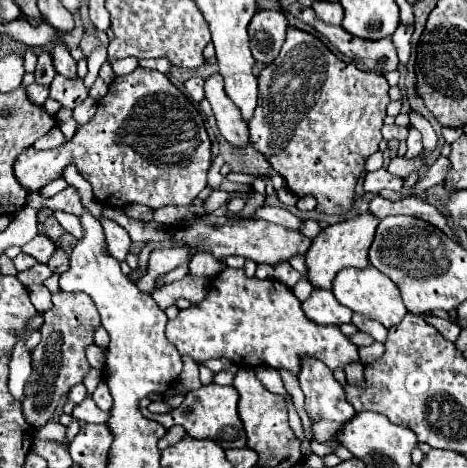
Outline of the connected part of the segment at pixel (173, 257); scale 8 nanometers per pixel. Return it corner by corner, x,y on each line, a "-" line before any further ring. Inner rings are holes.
170,247
170,249
156,249
150,253
150,263
148,263
148,271
146,275
136,283
140,287
142,293
152,293
156,289
154,281
156,277
180,267
180,265
188,265
192,259
188,249
182,247

